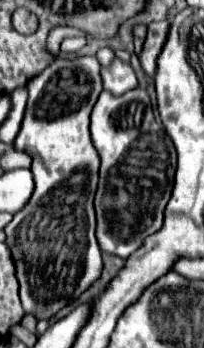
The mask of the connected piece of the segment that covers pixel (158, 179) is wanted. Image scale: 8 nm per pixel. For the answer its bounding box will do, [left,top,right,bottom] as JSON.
[90,87,176,259]

